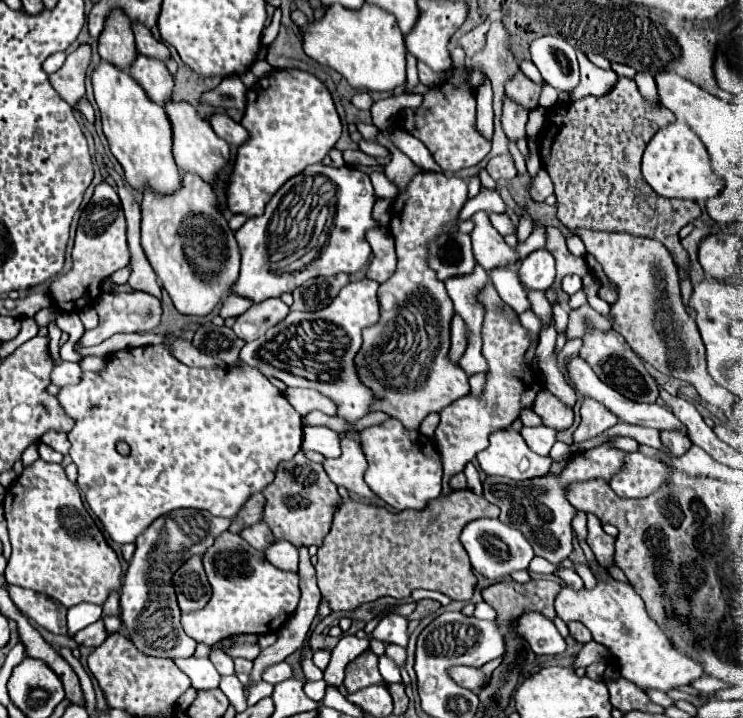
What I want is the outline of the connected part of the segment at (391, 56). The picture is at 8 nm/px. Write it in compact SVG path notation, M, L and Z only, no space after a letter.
M364 2L358 12L342 8L340 4L332 4L326 8L320 20L308 20L306 14L294 10L292 22L302 32L304 52L316 62L328 64L340 72L356 90L386 92L396 90L406 82L404 36L390 12L368 2Z

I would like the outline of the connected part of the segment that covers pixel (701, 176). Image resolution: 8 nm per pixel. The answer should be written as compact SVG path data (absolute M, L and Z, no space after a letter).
M672 122L654 134L642 156L642 176L656 194L666 198L708 200L724 188L724 180L714 172L706 146L684 122Z

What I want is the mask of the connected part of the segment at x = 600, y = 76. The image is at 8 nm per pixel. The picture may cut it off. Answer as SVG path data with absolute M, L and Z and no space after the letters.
M578 50L576 56L580 62L580 84L578 84L578 88L574 88L574 92L571 92L570 100L579 100L584 96L602 96L602 94L610 92L610 88L618 80L616 72L594 66L582 50Z

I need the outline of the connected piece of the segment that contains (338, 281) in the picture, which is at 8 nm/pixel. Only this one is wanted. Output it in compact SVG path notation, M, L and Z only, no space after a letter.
M348 274L312 278L294 290L292 310L302 310L302 312L322 310L334 300L334 296L338 296L340 288L344 288L346 284L348 284Z

